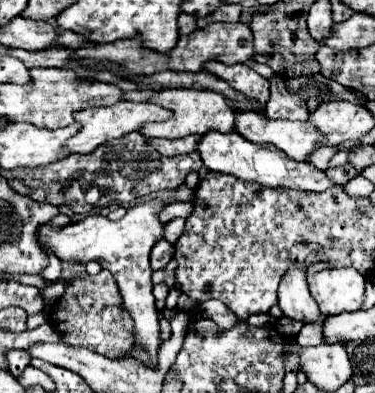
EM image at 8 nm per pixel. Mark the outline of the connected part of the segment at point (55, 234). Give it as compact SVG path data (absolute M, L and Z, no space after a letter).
M151 199L147 203L137 203L127 209L125 217L119 221L111 221L103 215L89 215L77 223L69 223L63 229L39 229L39 243L41 247L49 247L55 251L59 259L65 261L99 261L103 269L109 269L119 285L121 297L123 297L123 309L133 319L133 339L139 349L143 349L149 355L151 369L157 369L157 351L163 343L161 331L159 331L159 311L155 309L155 297L151 293L151 265L149 265L149 253L157 241L163 239L165 223L159 219L159 211L165 207L163 201Z

